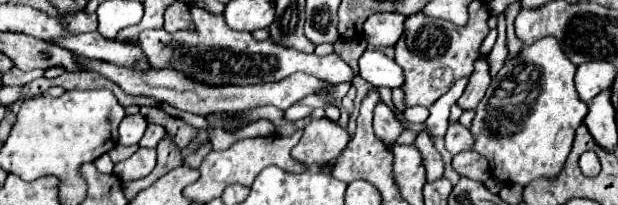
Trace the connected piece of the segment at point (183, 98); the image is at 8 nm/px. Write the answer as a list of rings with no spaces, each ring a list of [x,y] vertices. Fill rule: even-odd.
[[[76,57],[76,59],[84,61],[88,65],[88,71],[96,71],[100,75],[106,75],[114,83],[118,83],[130,95],[150,95],[160,101],[166,101],[168,105],[172,105],[176,109],[200,113],[200,115],[208,115],[212,111],[248,111],[248,109],[262,107],[262,105],[274,105],[274,107],[286,111],[288,107],[292,107],[294,103],[304,99],[306,95],[320,93],[320,91],[332,87],[330,83],[324,83],[324,81],[320,81],[312,75],[304,75],[304,73],[290,75],[288,79],[282,79],[278,83],[258,83],[258,85],[246,85],[246,87],[232,87],[232,85],[204,87],[204,83],[196,83],[196,79],[188,79],[188,75],[180,75],[180,71],[172,71],[172,69],[156,71],[150,67],[148,71],[132,71],[132,67],[120,67],[120,65],[106,63],[106,61],[88,61],[84,57]]]

